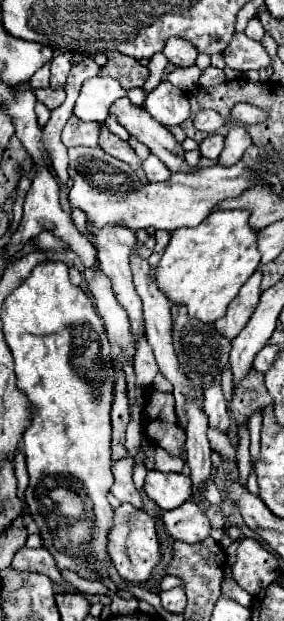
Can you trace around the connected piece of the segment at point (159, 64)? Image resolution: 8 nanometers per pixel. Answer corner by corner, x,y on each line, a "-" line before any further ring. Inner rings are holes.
162,52
156,53
153,57
151,57
148,65
150,75
143,85
143,89
147,94
161,82
164,70
168,63
169,61

